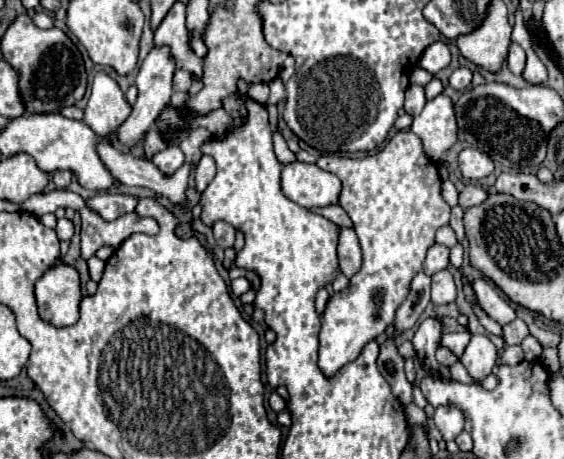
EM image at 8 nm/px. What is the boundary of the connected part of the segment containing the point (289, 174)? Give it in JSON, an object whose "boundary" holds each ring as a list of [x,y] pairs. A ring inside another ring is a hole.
{"boundary":[[[291,162],[281,170],[281,188],[287,198],[297,202],[303,208],[337,204],[337,196],[341,192],[341,180],[321,170],[317,164]]]}

